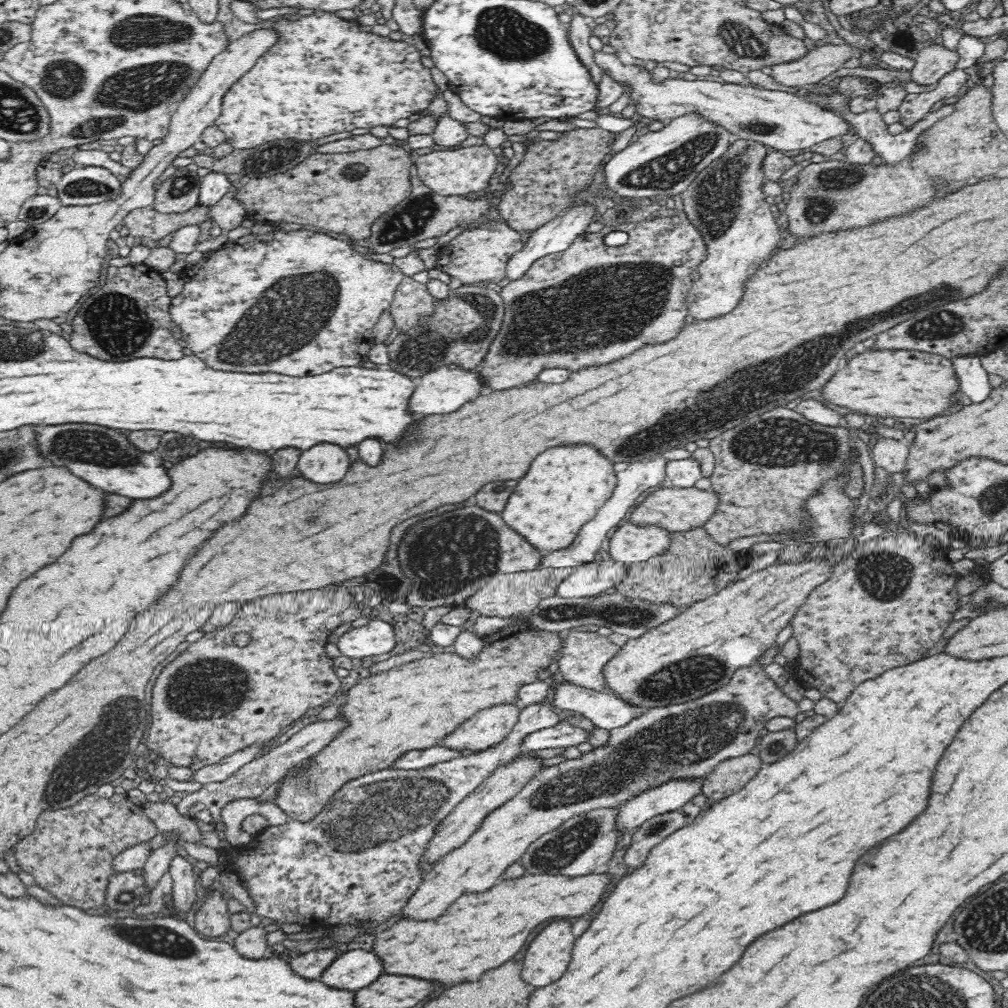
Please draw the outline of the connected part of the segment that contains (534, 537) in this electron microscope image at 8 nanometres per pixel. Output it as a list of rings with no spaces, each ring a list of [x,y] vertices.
[[[592,444],[550,448],[532,462],[530,472],[518,482],[502,518],[539,551],[560,550],[574,542],[582,525],[596,516],[617,484],[614,462],[606,460]]]

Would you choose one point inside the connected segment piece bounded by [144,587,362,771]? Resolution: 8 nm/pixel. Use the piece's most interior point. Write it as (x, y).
(216, 698)

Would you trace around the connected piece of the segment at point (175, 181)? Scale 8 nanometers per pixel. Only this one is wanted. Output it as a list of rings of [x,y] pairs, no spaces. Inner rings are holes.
[[[179,167],[174,174],[164,178],[155,190],[152,208],[164,214],[180,214],[194,208],[198,202],[201,177],[197,171]]]

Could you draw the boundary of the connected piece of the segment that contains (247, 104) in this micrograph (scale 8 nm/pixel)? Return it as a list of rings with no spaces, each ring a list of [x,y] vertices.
[[[315,11],[296,20],[271,22],[266,29],[278,33],[276,44],[230,87],[222,101],[221,115],[215,120],[234,149],[248,150],[278,140],[310,142],[338,132],[351,132],[354,128],[392,127],[400,118],[420,114],[434,98],[442,95],[414,44],[362,31],[356,20]]]

